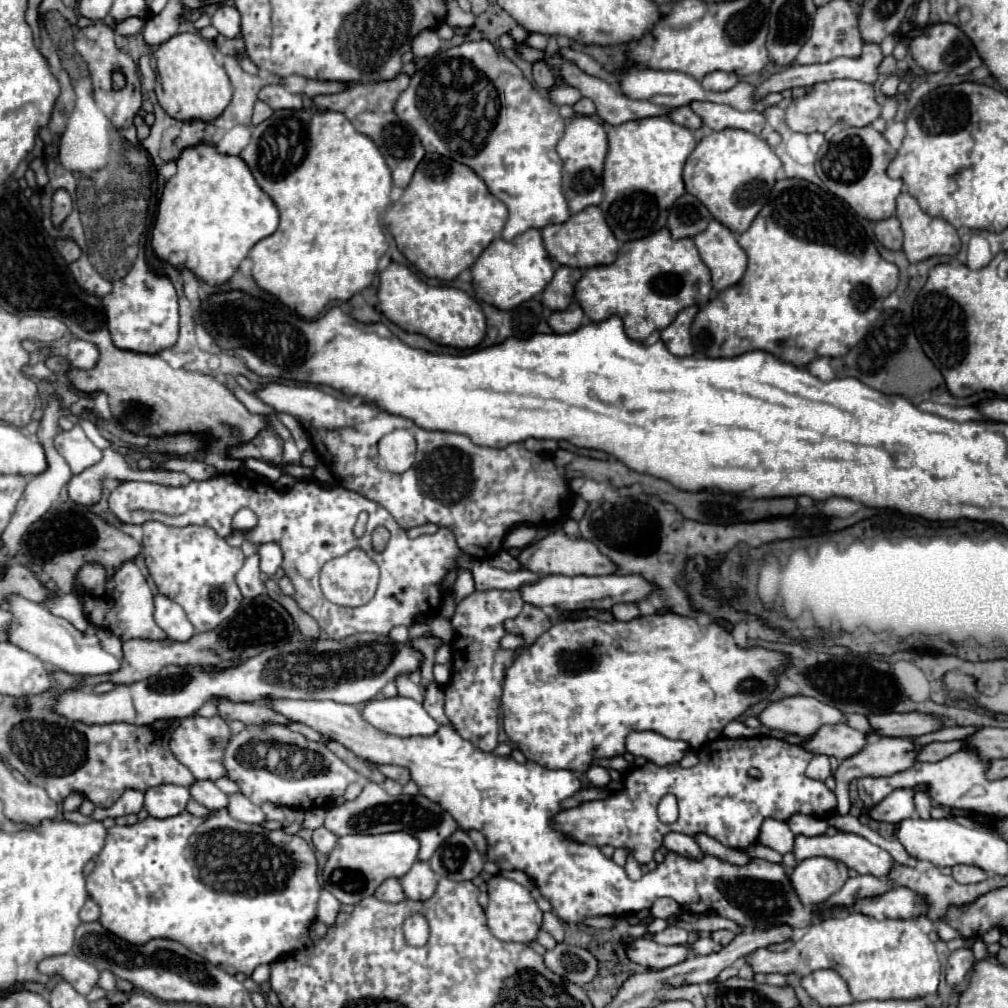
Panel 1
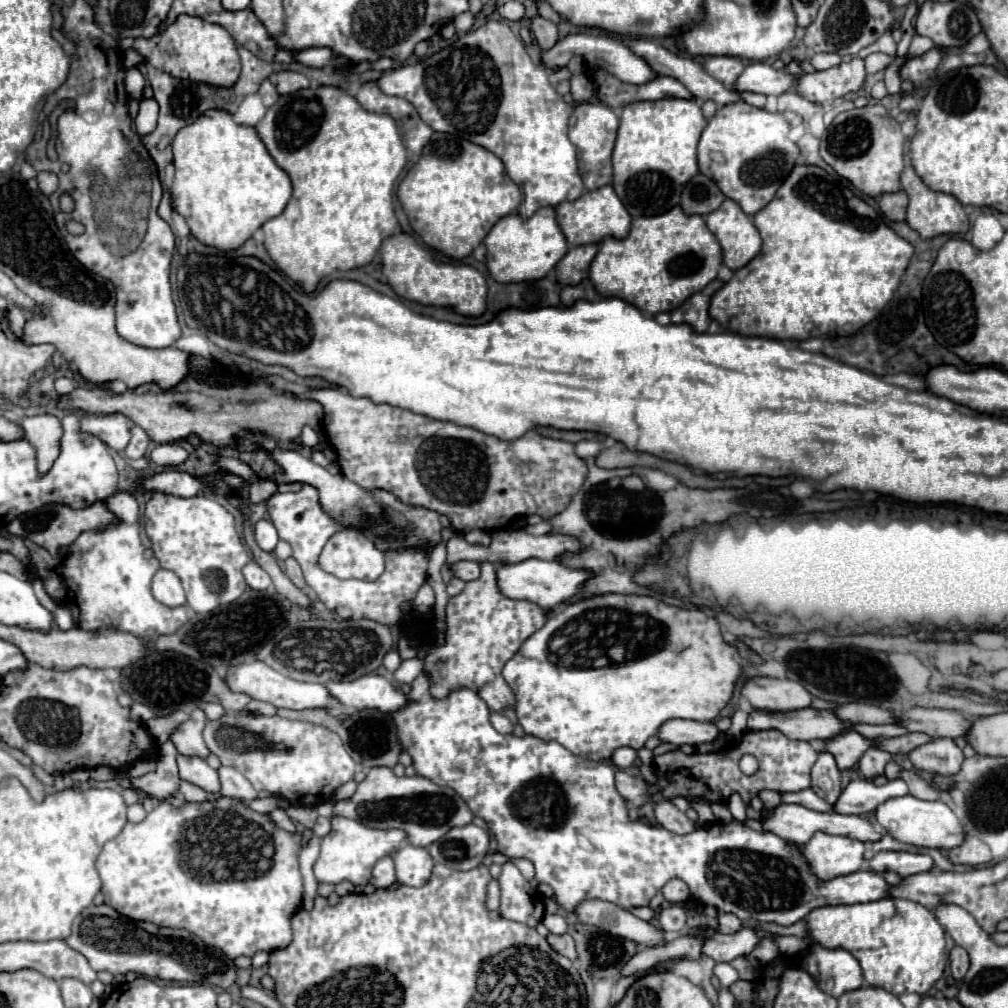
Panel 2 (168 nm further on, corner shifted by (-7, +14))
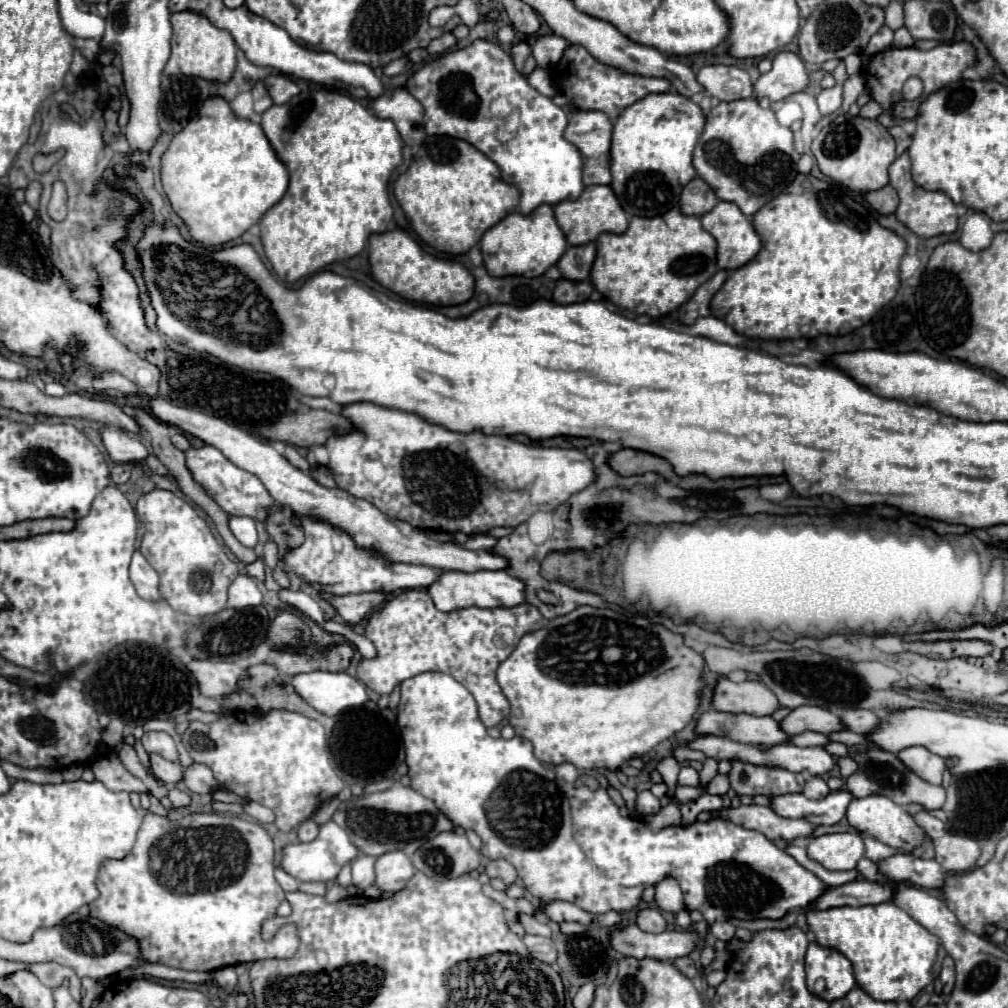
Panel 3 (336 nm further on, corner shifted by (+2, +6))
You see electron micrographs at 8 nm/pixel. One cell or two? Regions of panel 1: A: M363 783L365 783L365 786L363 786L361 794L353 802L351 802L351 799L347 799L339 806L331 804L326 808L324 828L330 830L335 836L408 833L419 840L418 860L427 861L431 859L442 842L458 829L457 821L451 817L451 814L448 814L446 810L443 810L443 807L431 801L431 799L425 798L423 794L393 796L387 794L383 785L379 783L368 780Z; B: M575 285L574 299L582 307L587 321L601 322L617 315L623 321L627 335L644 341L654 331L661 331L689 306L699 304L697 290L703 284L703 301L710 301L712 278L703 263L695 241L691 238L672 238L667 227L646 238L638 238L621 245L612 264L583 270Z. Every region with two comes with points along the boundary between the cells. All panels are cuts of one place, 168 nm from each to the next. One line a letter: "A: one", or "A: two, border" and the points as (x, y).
A: one
B: one

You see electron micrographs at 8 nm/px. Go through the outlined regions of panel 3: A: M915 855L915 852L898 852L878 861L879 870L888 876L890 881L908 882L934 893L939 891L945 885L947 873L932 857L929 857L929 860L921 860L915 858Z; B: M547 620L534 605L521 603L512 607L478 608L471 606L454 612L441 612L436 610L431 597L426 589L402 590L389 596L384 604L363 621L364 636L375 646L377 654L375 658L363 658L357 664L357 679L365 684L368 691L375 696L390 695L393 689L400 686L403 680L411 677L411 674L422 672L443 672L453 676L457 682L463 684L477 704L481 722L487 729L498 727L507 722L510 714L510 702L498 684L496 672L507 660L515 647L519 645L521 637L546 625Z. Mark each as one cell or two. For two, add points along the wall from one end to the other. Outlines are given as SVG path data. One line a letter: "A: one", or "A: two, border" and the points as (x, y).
A: one
B: one

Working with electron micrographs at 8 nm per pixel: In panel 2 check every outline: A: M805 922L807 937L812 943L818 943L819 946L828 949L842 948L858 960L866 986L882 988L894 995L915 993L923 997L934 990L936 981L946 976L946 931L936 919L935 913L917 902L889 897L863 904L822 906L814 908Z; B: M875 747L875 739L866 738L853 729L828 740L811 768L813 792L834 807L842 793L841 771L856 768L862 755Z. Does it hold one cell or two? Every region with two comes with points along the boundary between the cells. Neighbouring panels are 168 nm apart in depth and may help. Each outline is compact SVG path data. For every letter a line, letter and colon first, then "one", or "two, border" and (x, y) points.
A: one
B: two, border (823, 749), (833, 756), (840, 771)

